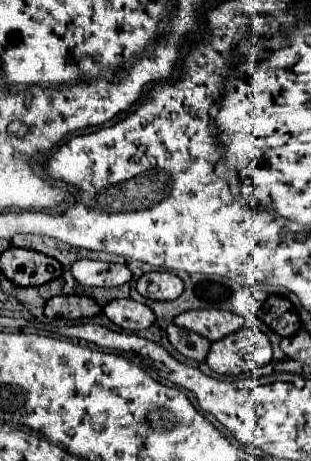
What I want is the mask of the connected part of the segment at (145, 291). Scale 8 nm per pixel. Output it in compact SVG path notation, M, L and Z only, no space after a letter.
M147 272L137 280L137 292L151 300L175 300L183 292L183 282L171 272Z

